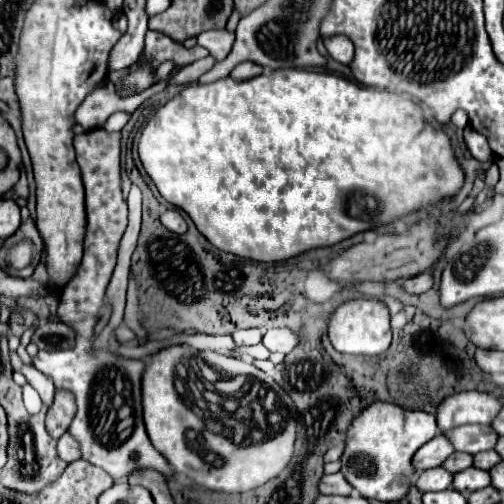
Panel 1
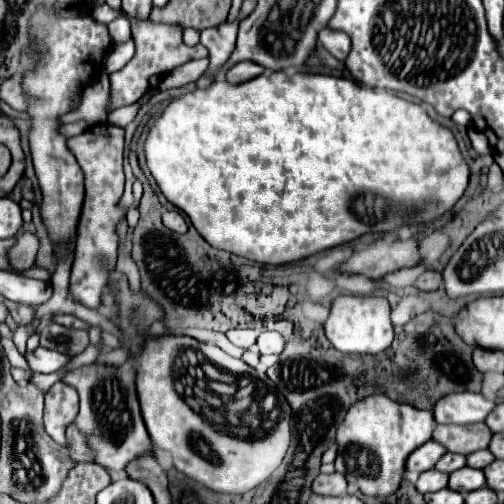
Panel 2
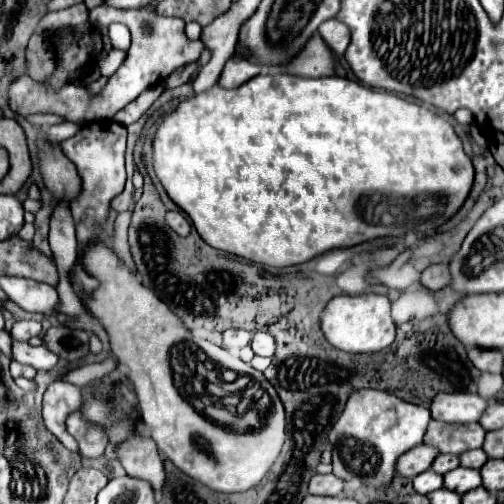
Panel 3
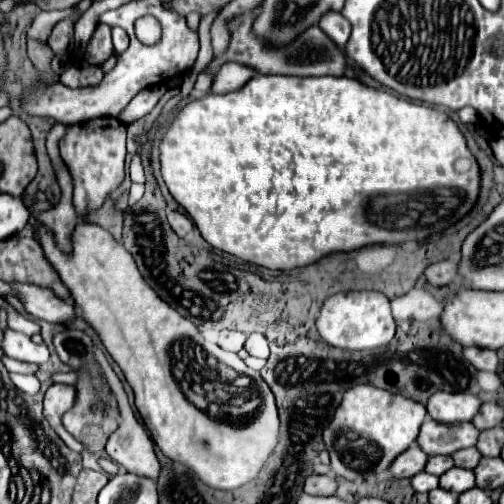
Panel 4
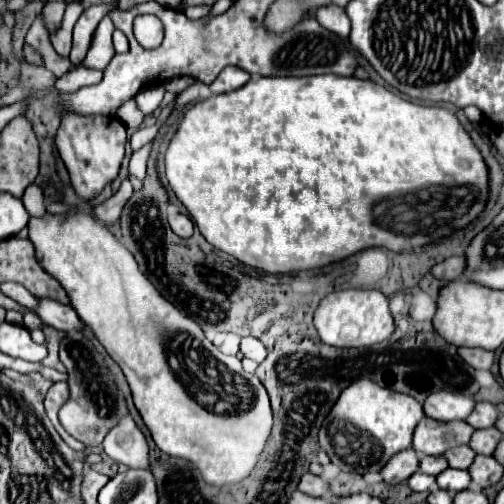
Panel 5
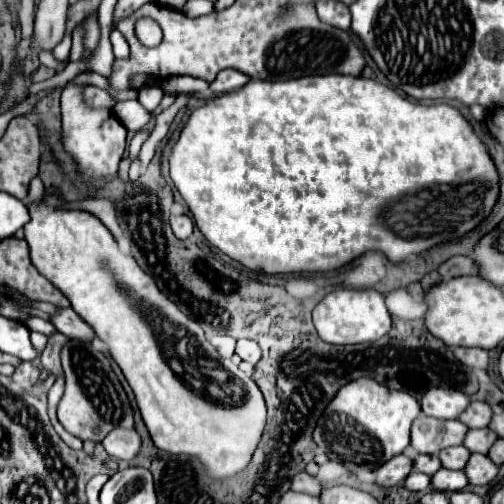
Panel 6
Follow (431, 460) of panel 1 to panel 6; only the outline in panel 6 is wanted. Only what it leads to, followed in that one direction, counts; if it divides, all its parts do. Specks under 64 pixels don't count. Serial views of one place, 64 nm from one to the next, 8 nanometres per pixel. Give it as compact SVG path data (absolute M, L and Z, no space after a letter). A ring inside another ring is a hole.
M398 454L376 470L376 482L380 486L398 486L412 472L412 458L408 454Z

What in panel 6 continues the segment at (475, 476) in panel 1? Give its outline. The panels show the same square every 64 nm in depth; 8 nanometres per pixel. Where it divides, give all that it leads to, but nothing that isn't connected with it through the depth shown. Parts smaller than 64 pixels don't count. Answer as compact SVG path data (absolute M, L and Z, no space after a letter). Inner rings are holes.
M442 468L432 476L432 486L440 492L458 492L468 486L468 478L462 470L446 470Z

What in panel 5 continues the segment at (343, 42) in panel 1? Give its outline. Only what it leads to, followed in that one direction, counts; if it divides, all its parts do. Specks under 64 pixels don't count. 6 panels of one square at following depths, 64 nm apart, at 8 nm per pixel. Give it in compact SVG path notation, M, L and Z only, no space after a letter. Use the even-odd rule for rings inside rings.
M320 8L320 12L316 12L316 20L320 22L320 26L324 26L326 30L334 32L340 38L348 38L350 34L350 20L344 12L344 8Z

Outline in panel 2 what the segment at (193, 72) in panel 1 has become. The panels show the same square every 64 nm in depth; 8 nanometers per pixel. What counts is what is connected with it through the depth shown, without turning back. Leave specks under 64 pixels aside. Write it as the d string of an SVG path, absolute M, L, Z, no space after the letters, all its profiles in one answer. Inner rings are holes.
M205 58L192 60L180 66L180 68L174 68L170 74L164 76L160 88L168 90L168 88L178 88L178 86L196 82L198 80L199 64L203 64L203 61L205 61Z

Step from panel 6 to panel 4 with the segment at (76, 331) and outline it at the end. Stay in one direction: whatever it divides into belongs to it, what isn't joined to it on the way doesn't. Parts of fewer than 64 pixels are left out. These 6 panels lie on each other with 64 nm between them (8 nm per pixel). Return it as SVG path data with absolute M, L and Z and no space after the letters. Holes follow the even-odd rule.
M8 282L8 284L16 292L26 312L32 314L34 318L46 322L58 322L58 324L64 324L70 318L74 318L74 306L60 300L50 288L26 284L26 282Z

